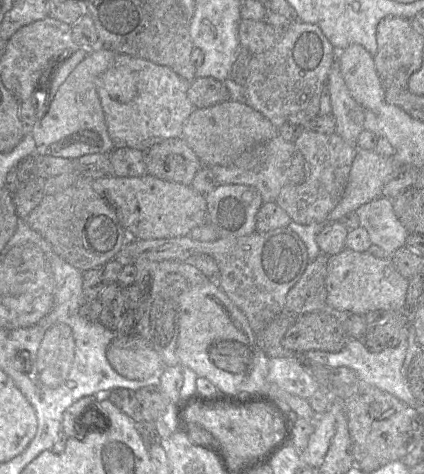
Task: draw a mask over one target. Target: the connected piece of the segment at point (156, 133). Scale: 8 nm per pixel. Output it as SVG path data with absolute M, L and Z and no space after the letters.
M117 54L112 66L97 81L97 92L114 148L129 147L146 151L165 139L182 137L183 124L195 109L187 96L190 81L167 66L126 54Z

